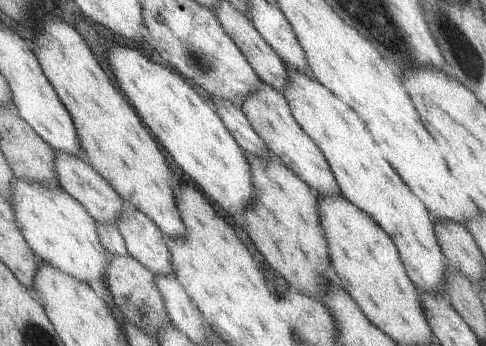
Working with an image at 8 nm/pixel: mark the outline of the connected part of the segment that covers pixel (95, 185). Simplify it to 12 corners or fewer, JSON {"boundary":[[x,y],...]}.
{"boundary":[[54,150],[59,186],[95,221],[124,200],[86,160]]}

